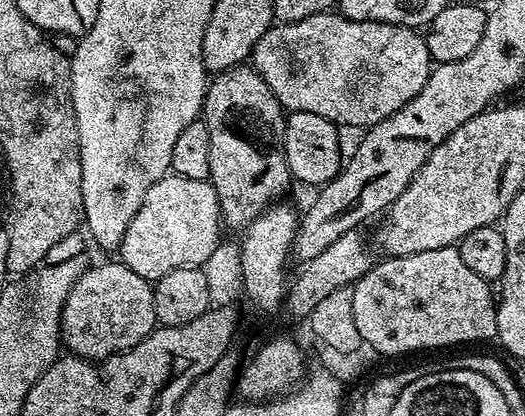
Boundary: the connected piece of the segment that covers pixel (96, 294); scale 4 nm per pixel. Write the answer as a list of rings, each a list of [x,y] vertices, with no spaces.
[[[122,261],[103,262],[100,266],[92,265],[73,284],[73,288],[67,293],[67,299],[63,304],[63,315],[59,320],[61,342],[67,346],[76,358],[88,360],[102,360],[110,358],[112,354],[121,354],[125,350],[132,350],[141,340],[150,336],[156,329],[155,309],[153,308],[153,296],[155,295],[152,283],[146,282],[137,272],[133,272]]]

